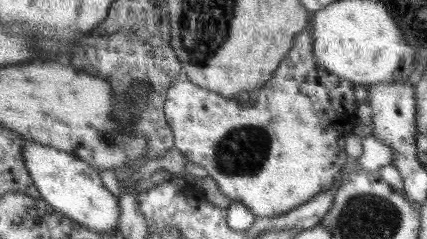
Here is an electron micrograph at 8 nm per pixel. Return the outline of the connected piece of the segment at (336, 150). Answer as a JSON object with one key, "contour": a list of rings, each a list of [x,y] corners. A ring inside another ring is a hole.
{"contour":[[[308,20],[306,28],[296,36],[296,41],[291,52],[288,53],[286,59],[279,65],[274,75],[259,90],[257,101],[251,107],[249,105],[246,107],[245,105],[239,105],[237,99],[230,100],[229,98],[217,95],[217,93],[213,93],[213,91],[207,91],[207,89],[203,89],[199,85],[194,85],[193,82],[185,78],[175,81],[169,90],[165,103],[165,114],[175,136],[176,148],[186,157],[187,161],[204,167],[209,177],[217,183],[225,197],[229,197],[230,201],[244,203],[257,218],[279,217],[291,209],[298,207],[298,205],[306,203],[306,201],[327,191],[334,185],[336,176],[350,160],[347,155],[347,149],[343,149],[343,137],[346,138],[349,134],[355,133],[355,127],[359,124],[358,115],[355,115],[355,109],[358,109],[357,103],[355,103],[355,97],[351,93],[353,91],[353,83],[329,73],[324,67],[319,67],[318,62],[314,60],[313,49],[314,37],[312,37],[312,27],[310,20]]]}

